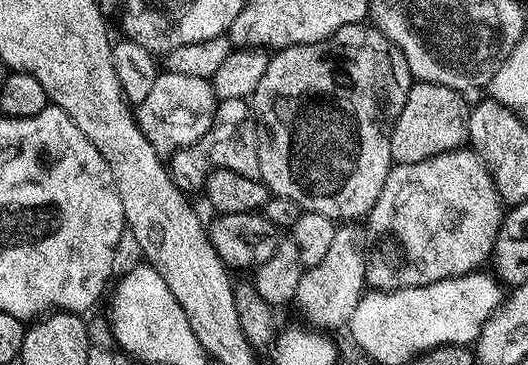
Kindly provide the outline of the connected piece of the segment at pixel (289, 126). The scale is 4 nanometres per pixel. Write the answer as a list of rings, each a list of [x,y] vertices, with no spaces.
[[[368,23],[342,27],[325,41],[275,50],[268,58],[266,75],[258,79],[258,87],[254,87],[250,98],[259,180],[267,185],[269,194],[294,199],[305,213],[333,219],[363,218],[374,207],[378,195],[382,195],[386,175],[392,170],[392,124],[413,84],[402,51]]]

